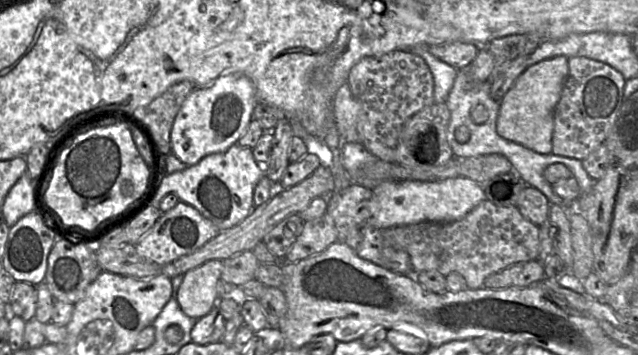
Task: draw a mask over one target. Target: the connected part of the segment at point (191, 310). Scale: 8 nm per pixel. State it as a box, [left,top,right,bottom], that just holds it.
[176,259,223,319]

